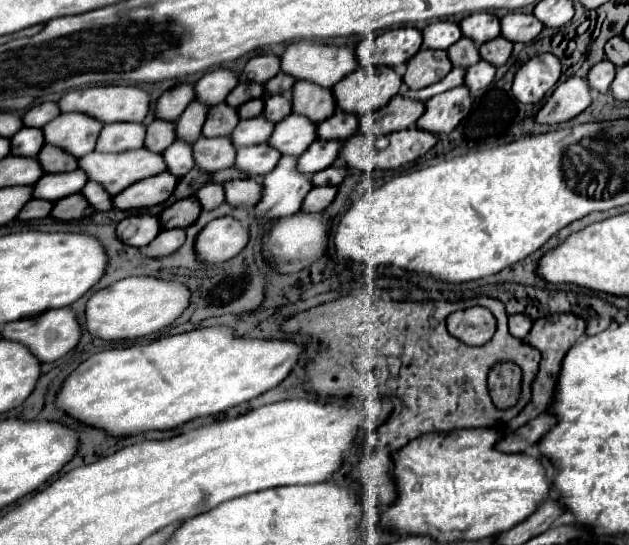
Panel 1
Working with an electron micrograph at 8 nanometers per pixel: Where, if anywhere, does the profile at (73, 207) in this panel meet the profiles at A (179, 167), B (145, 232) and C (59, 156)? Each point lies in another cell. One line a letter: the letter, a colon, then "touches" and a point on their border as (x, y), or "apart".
A: apart
B: apart
C: apart

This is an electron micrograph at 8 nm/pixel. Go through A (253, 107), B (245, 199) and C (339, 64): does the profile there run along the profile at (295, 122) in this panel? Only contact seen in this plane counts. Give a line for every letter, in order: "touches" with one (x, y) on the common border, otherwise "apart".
A: apart
B: apart
C: apart

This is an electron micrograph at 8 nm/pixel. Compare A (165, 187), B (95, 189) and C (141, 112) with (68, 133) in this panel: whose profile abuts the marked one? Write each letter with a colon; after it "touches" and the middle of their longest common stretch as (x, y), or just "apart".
A: apart
B: apart
C: touches (86, 114)

